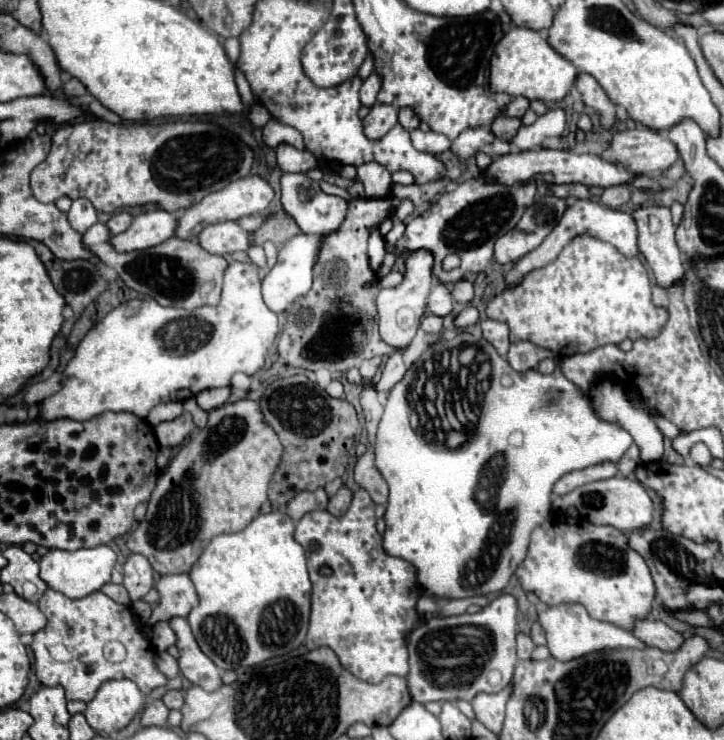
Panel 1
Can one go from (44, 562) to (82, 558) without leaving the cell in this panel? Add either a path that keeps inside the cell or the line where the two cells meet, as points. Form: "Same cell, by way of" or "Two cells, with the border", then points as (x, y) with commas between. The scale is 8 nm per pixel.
Same cell, by way of (53, 557)

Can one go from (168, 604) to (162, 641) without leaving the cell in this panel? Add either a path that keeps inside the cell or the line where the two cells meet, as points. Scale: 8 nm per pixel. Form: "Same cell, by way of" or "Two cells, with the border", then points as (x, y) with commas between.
Two cells, with the border (148, 629), (152, 628), (152, 626), (154, 624), (157, 624), (159, 621), (169, 622)

